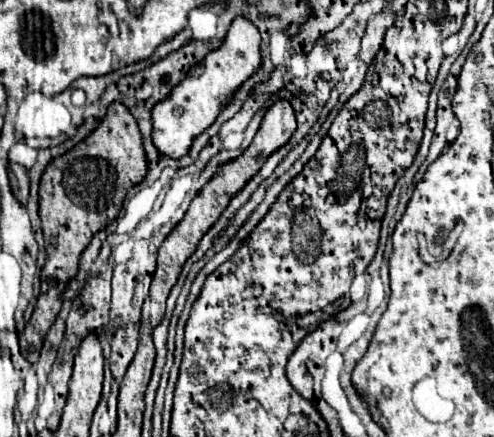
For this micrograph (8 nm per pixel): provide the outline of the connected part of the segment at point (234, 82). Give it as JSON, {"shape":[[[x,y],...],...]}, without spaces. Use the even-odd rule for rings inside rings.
{"shape":[[[235,18],[227,30],[223,44],[209,52],[201,62],[199,70],[187,74],[187,78],[173,88],[167,100],[155,104],[153,108],[153,144],[159,152],[169,158],[183,158],[189,154],[193,140],[203,134],[221,114],[221,110],[233,102],[239,86],[259,72],[263,66],[261,56],[261,34],[245,18]]]}

